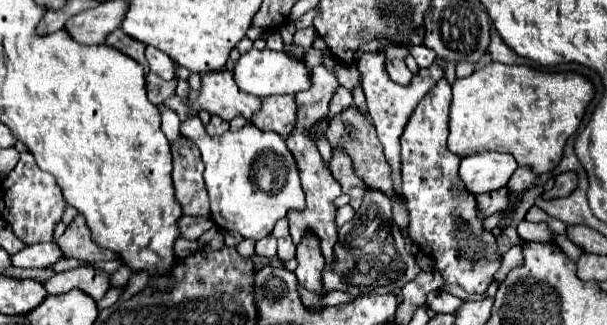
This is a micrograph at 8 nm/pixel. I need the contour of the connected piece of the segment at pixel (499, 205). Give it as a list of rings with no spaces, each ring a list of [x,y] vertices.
[[[506,187],[492,191],[492,193],[484,193],[482,201],[478,195],[478,209],[482,209],[482,213],[486,213],[486,217],[496,211],[504,211],[506,207],[510,207],[510,191]]]

